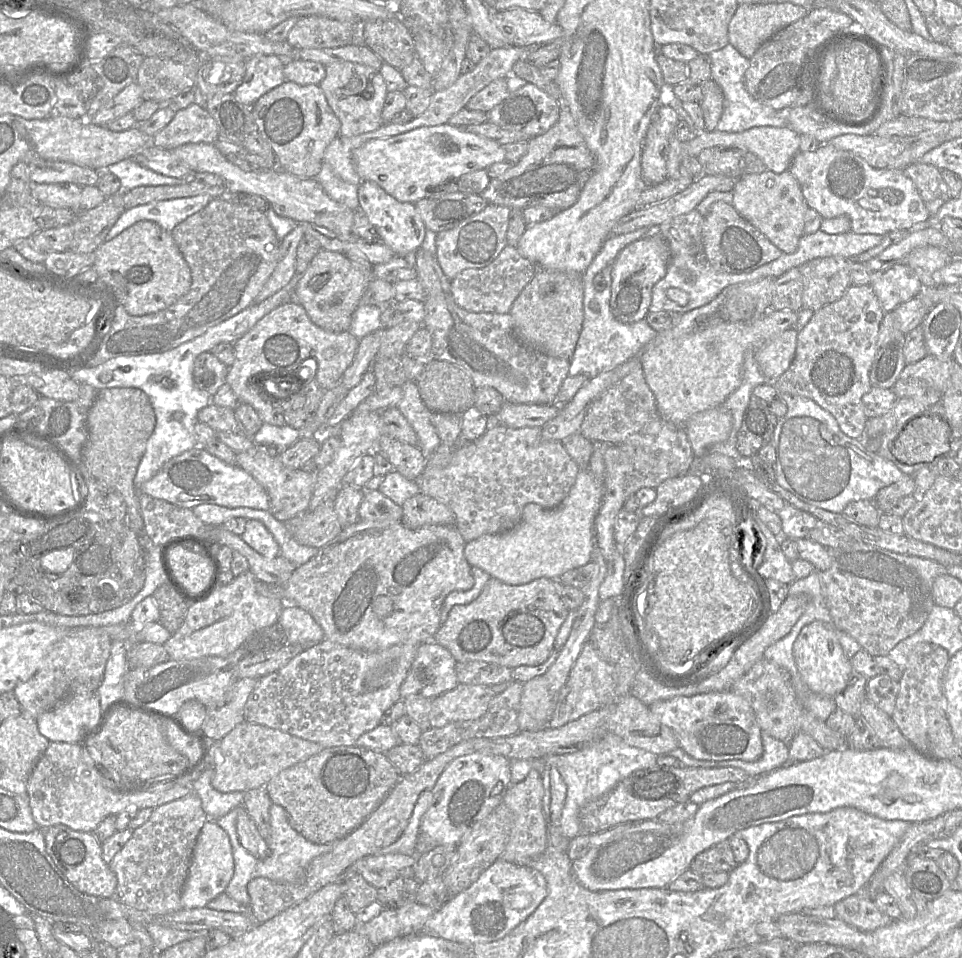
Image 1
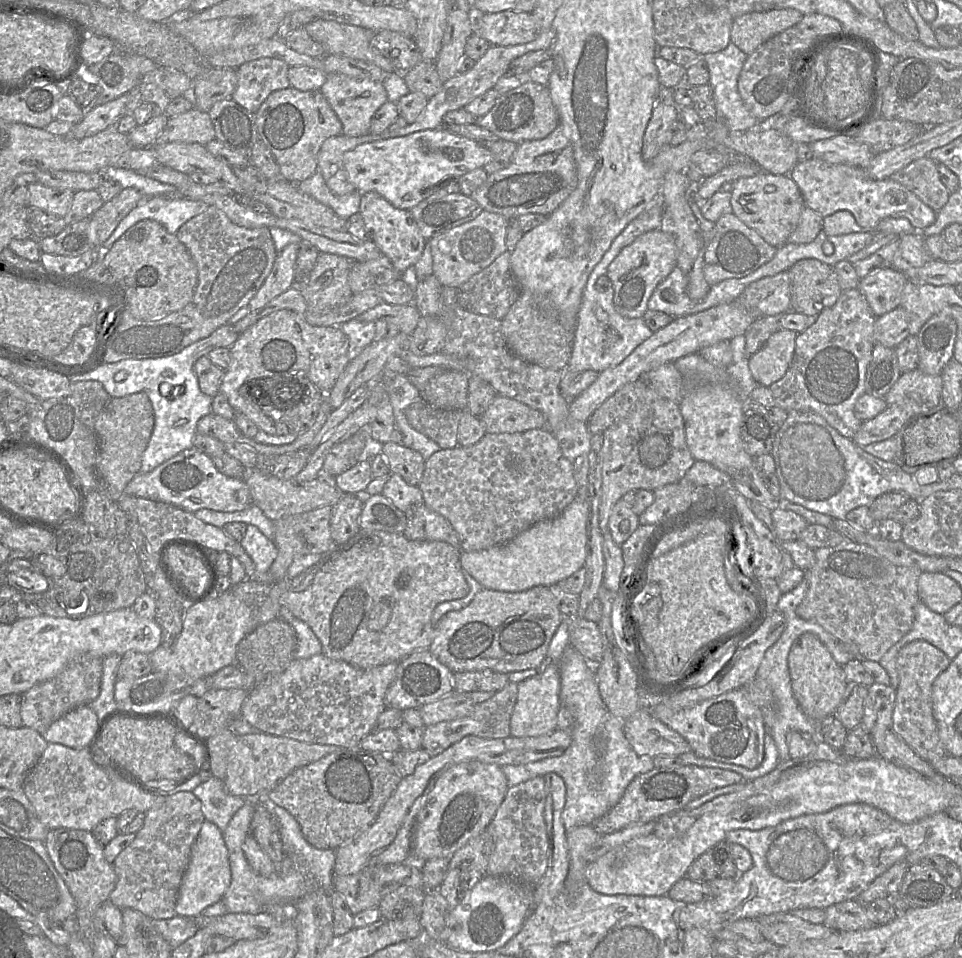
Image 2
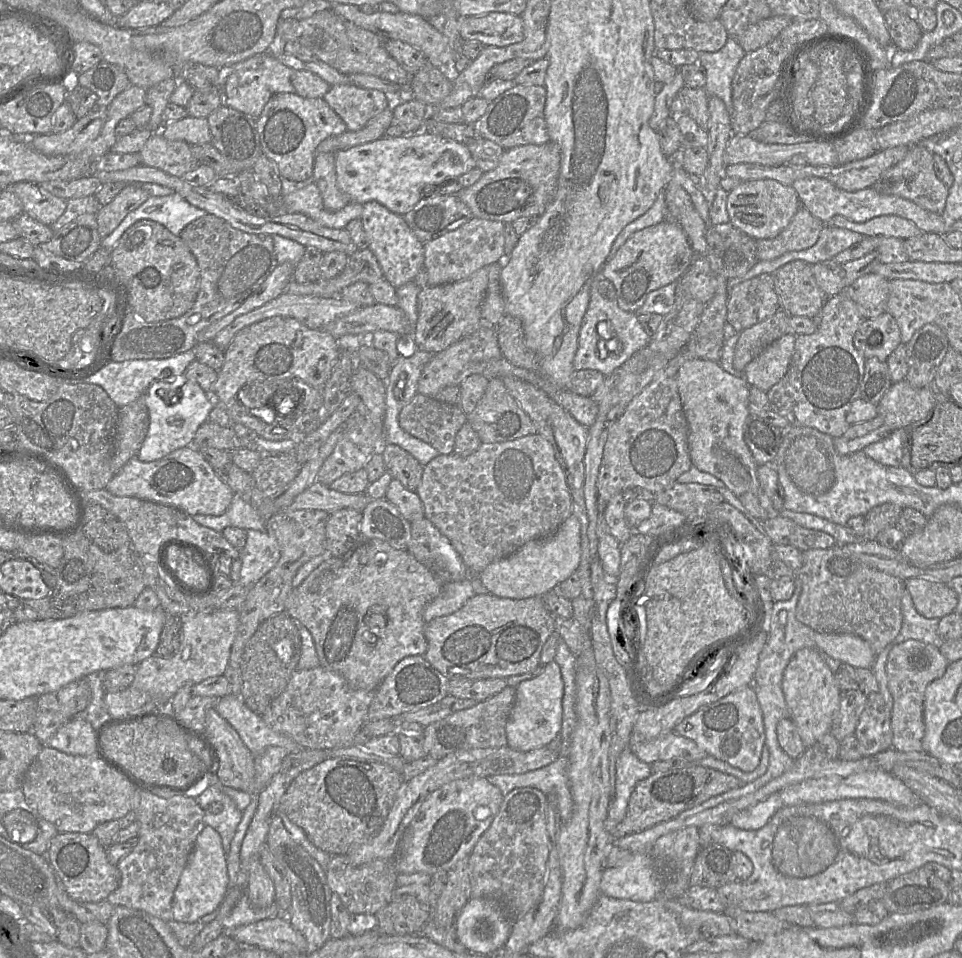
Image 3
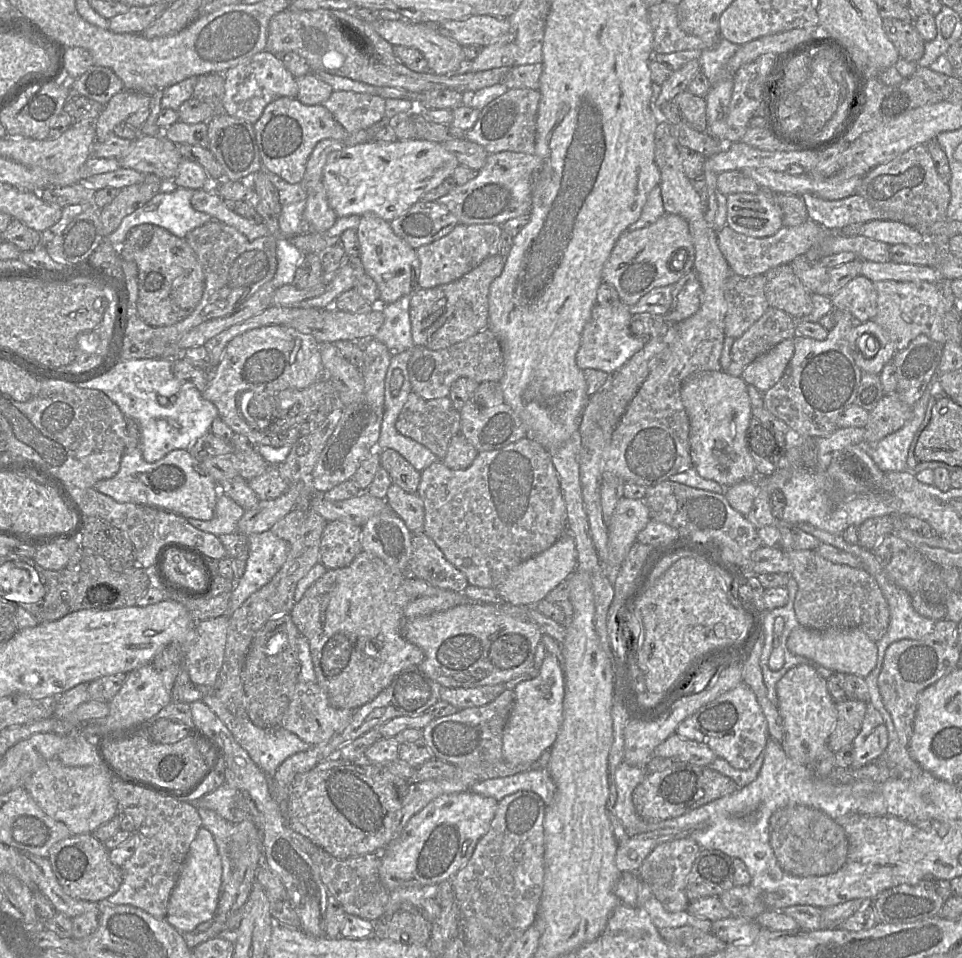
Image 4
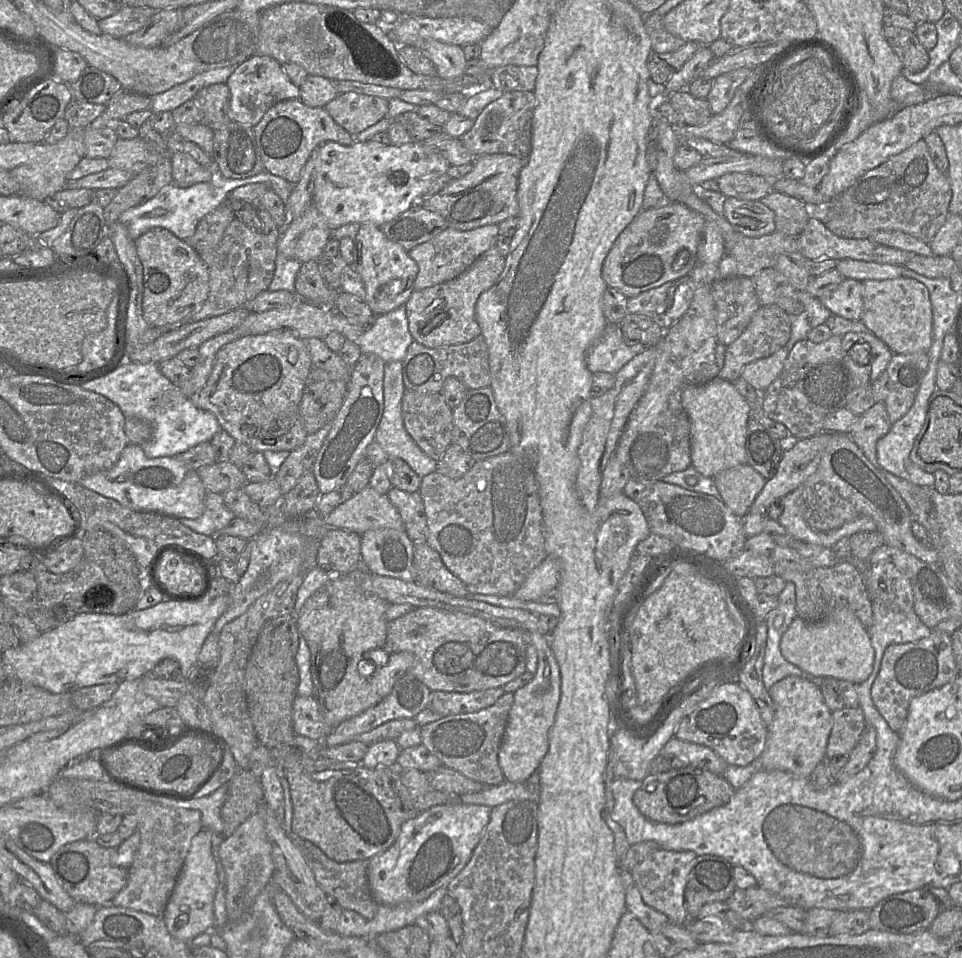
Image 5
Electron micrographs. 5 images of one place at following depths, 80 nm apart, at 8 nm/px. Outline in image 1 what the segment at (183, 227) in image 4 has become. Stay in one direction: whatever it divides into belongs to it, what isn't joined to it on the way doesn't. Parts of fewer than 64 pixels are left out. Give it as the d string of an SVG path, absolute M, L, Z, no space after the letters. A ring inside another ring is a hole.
M131 158L112 164L106 170L118 177L122 192L139 186L179 185L186 180L159 174L139 165ZM197 195L135 206L121 214L105 237L105 241L115 238L141 220L153 221L171 233L176 225L202 210L212 199L209 195Z

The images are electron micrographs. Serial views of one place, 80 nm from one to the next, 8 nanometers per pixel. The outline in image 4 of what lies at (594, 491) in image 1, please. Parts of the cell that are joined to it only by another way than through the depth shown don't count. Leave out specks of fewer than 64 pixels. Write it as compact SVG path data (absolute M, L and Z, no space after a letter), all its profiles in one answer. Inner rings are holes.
M566 532L550 548L515 567L495 590L512 605L533 606L566 580L577 567L577 551L574 537Z

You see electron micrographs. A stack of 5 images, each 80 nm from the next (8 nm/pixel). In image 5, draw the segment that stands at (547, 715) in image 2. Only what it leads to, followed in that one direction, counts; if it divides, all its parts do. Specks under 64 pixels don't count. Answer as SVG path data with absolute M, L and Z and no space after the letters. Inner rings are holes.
M523 631L523 637L528 645L533 645L537 651L538 666L534 678L523 687L518 688L514 694L514 702L510 708L506 728L498 751L498 762L505 780L513 783L525 782L539 767L548 751L548 735L552 728L556 710L561 696L561 678L559 665L550 647L549 637L535 631Z

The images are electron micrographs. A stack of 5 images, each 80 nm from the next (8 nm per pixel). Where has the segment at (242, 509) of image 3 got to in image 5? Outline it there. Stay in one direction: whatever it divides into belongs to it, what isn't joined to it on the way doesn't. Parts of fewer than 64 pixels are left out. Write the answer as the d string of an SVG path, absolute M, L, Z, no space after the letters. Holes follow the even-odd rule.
M207 492L204 505L205 510L201 517L179 519L180 522L196 533L214 536L235 518L235 515L225 506L222 494Z

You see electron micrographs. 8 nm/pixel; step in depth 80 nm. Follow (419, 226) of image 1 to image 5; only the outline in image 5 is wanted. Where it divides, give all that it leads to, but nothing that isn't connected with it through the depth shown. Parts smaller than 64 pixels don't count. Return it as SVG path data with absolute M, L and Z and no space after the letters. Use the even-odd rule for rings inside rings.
M364 223L360 225L354 239L356 260L352 268L361 277L365 287L365 303L375 316L386 314L402 305L414 291L414 280L418 273L416 262L400 245L390 241L380 227Z

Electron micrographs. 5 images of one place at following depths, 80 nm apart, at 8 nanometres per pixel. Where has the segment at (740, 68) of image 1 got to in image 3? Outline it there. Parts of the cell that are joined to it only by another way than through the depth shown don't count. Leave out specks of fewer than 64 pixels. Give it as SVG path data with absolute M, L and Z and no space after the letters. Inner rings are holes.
M728 38L725 45L717 52L698 52L698 64L706 72L705 89L709 96L721 99L732 115L732 81L738 64L746 52L734 38Z

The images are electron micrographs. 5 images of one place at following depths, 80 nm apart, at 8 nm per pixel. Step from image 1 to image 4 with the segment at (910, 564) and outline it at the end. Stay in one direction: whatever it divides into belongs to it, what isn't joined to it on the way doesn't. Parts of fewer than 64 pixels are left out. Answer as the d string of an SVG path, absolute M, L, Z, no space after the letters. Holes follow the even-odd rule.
M784 550L791 563L791 577L798 585L794 611L800 625L816 630L858 628L873 642L886 633L890 610L875 578L861 568L832 563L815 550Z

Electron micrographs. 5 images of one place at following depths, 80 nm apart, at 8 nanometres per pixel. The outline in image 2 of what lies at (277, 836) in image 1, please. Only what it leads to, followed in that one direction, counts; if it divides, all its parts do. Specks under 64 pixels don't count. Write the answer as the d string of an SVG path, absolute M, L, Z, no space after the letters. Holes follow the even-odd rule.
M258 798L243 805L231 818L223 832L228 850L231 881L222 901L228 913L260 914L270 913L274 917L284 918L289 911L289 902L296 901L307 891L315 888L332 890L335 851L319 849L309 844L294 817L283 807L269 804L281 838L284 858L270 876L263 877L253 871L242 850L243 842L251 830L251 820Z

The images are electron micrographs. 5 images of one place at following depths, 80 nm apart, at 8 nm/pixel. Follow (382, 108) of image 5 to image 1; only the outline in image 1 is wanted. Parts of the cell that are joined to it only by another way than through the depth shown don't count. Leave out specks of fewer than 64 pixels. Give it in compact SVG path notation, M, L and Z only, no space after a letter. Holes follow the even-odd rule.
M346 61L328 64L325 69L326 75L319 86L341 123L340 135L353 137L372 132L384 124L381 112L388 91L379 70Z

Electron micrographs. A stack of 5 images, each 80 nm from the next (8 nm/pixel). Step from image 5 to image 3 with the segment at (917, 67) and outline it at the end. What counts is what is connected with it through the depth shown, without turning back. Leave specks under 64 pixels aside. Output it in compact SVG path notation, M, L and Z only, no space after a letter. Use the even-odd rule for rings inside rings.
M897 10L885 12L884 20L892 44L897 49L905 51L915 49L922 35L922 30L916 21Z

